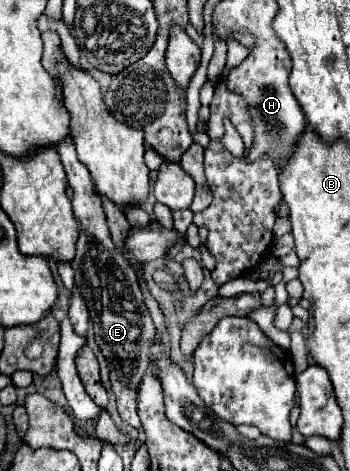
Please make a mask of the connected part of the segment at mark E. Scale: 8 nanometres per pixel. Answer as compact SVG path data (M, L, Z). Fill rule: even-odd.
M64 138L56 144L56 150L62 158L62 166L68 176L68 184L74 188L74 218L78 222L78 242L76 242L76 256L72 260L74 270L74 286L80 290L90 320L94 326L96 344L100 346L102 354L110 362L110 380L112 380L112 392L116 394L116 406L124 422L132 424L134 428L140 428L140 418L136 412L136 386L140 384L140 378L144 376L148 368L148 338L156 334L154 322L150 318L148 308L144 306L142 292L138 286L138 278L134 274L134 268L130 262L116 250L110 230L106 226L102 204L96 196L96 190L92 186L90 172L82 166L82 162L76 156L72 138Z

